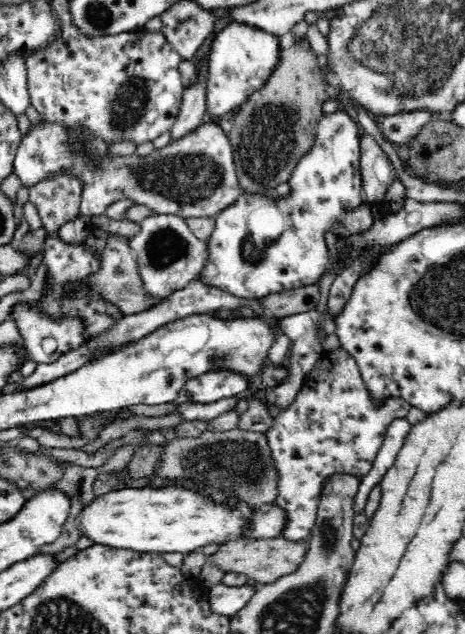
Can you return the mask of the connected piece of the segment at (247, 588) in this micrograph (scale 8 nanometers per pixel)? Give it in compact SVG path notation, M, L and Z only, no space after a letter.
M223 583L216 584L209 592L211 610L219 615L232 617L253 599L257 591L259 591L258 585L252 586L247 583L240 587L228 587Z

